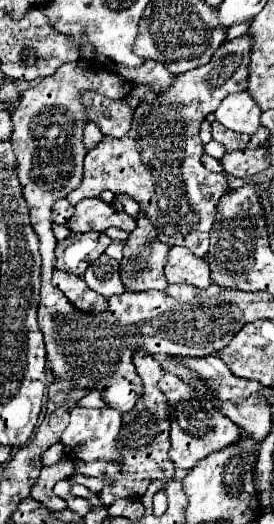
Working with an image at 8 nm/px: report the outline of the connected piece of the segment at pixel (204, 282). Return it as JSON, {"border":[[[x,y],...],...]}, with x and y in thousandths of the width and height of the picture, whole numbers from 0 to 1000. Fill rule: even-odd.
{"border":[[[628,469],[613,481],[613,500],[599,508],[599,527],[613,542],[701,542],[723,550],[759,550],[774,542],[759,500],[708,489],[672,469]]]}

